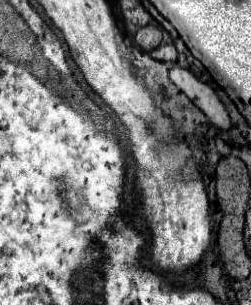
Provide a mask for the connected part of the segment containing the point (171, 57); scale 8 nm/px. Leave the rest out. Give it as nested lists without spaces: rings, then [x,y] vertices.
[[[169,43],[169,45],[161,45],[159,49],[151,51],[151,57],[157,59],[157,61],[165,61],[165,63],[175,63],[177,61],[177,51],[175,51],[175,45]]]

